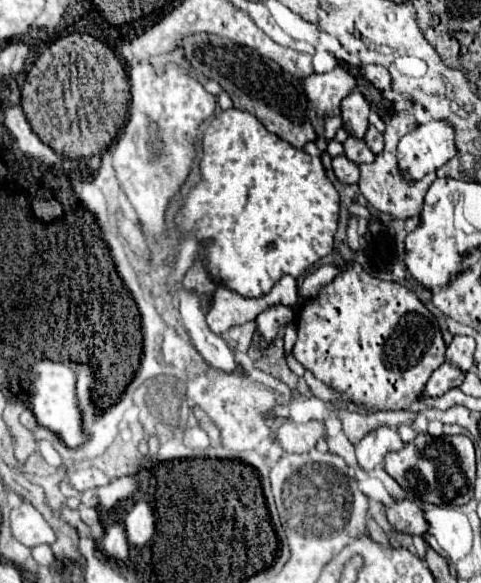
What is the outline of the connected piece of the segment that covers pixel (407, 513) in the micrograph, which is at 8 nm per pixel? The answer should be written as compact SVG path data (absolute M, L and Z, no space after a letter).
M404 499L404 501L398 501L394 503L392 507L386 509L386 515L388 515L388 521L390 525L400 531L400 533L408 533L408 535L420 535L420 537L426 537L426 531L428 531L428 523L424 519L424 513L422 509L410 501L410 499Z

